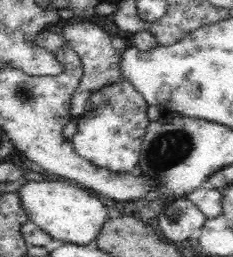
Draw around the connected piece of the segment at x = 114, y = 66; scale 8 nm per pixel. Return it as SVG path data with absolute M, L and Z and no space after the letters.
M73 20L69 21L63 28L63 39L73 48L73 51L80 57L83 63L84 76L71 97L70 113L68 120L77 120L83 114L85 101L91 96L93 90L99 90L105 84L113 83L123 78L120 63L124 51L130 46L126 40L110 36L96 22Z

